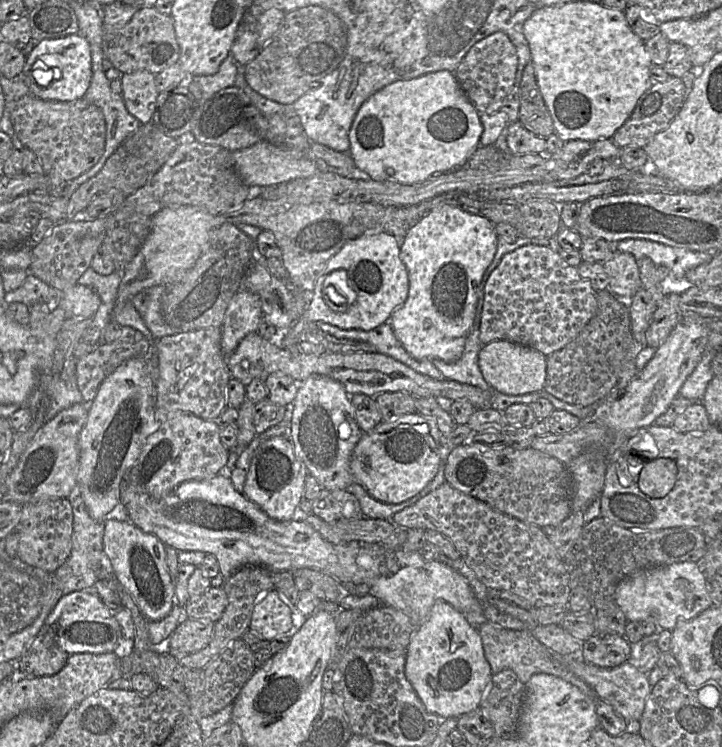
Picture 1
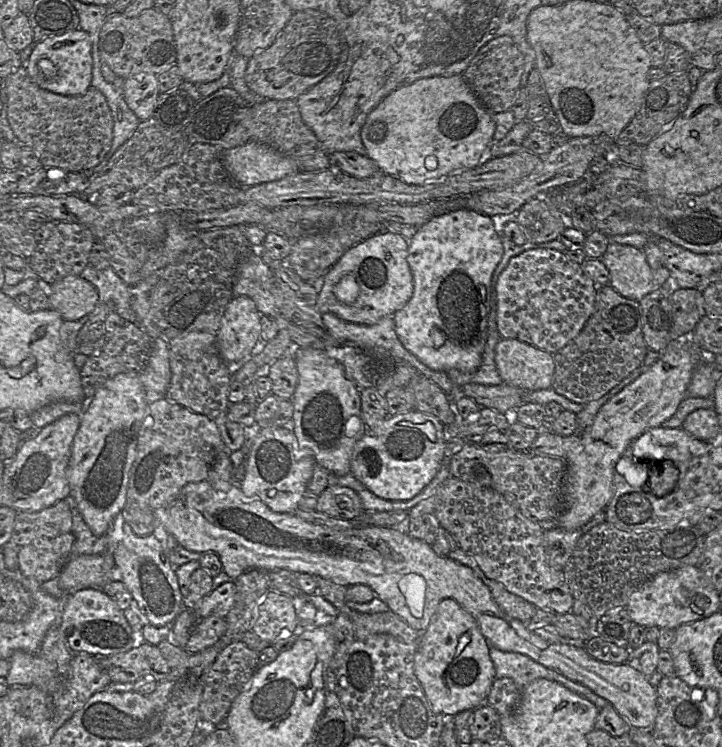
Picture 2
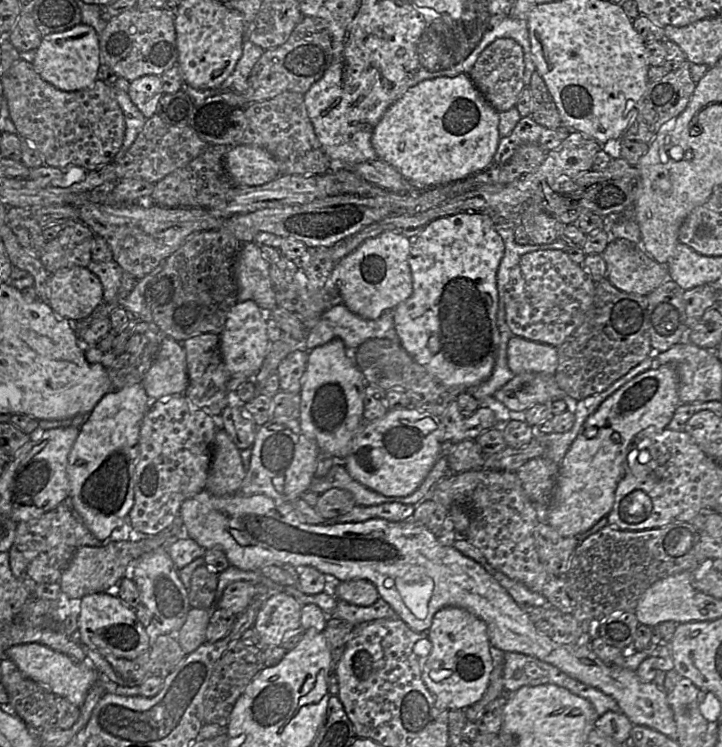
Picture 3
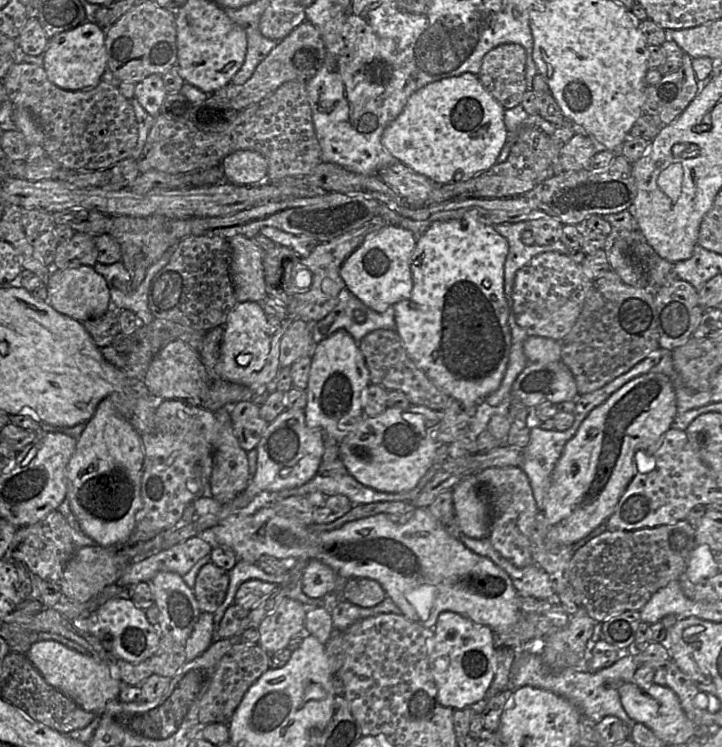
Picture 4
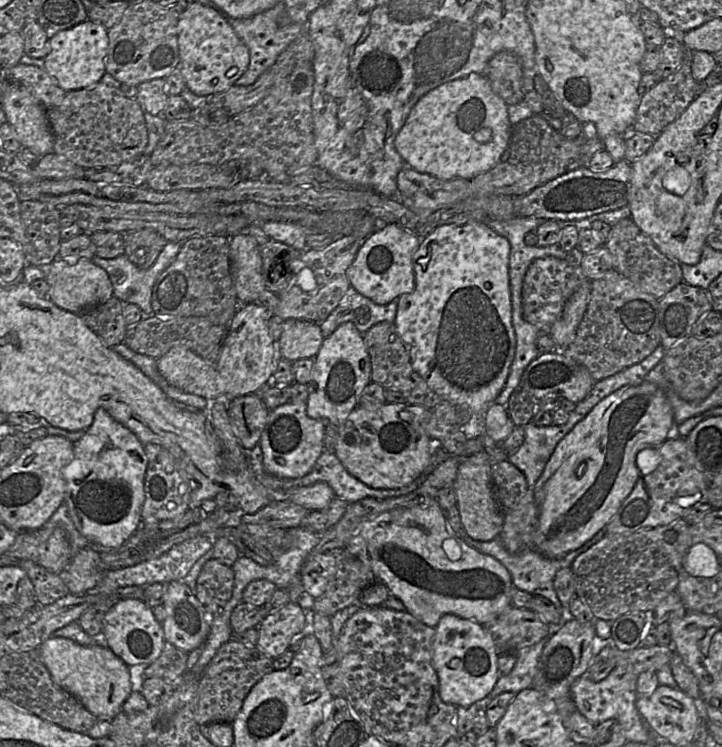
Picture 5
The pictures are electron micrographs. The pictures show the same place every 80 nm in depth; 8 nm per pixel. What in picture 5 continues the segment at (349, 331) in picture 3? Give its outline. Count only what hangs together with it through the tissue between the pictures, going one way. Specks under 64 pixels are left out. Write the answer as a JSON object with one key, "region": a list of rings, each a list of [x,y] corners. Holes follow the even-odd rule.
{"region":[[[350,286],[336,308],[320,323],[322,335],[329,337],[344,322],[352,322],[361,334],[377,323],[394,323],[397,304],[398,299],[378,305]]]}

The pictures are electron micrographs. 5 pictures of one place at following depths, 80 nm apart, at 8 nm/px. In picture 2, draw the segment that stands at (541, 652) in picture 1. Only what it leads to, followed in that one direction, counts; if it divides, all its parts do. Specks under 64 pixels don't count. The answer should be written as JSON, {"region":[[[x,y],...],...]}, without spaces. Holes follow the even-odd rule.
{"region":[[[490,646],[489,655],[494,664],[495,679],[502,677],[511,678],[519,688],[523,689],[535,679],[544,678],[562,684],[572,692],[592,702],[599,710],[610,704],[588,687],[567,678],[551,668],[543,666],[524,654],[502,651]]]}

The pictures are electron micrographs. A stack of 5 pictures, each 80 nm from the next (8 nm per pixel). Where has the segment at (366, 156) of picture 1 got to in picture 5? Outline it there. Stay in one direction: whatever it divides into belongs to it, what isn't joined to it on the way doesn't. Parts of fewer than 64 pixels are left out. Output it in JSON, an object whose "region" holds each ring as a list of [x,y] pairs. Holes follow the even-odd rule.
{"region":[[[477,73],[446,82],[422,96],[410,111],[398,132],[394,145],[405,162],[414,170],[440,180],[473,179],[497,165],[509,148],[512,125],[508,105],[491,88],[488,79]]]}

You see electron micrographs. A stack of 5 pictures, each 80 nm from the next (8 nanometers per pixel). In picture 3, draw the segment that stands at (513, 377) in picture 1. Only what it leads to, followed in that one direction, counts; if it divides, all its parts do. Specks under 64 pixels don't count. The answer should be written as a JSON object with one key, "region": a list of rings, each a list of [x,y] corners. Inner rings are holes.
{"region":[[[513,335],[507,344],[507,363],[514,375],[526,372],[553,375],[558,363],[557,348]]]}

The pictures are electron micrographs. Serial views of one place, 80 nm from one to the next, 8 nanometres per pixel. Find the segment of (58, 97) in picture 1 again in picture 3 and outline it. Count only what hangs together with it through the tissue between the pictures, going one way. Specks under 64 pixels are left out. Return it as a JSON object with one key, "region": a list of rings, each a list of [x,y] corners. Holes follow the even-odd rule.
{"region":[[[81,23],[66,31],[43,37],[32,64],[44,81],[61,91],[73,92],[94,84],[100,67],[99,55],[98,34],[92,26]]]}

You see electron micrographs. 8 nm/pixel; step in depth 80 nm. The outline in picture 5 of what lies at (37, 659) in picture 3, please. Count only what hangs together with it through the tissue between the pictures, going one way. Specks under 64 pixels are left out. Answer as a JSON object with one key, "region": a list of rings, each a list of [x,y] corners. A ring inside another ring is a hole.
{"region":[[[50,636],[38,650],[53,681],[75,696],[98,720],[111,721],[133,691],[129,667],[105,644],[83,646],[69,638]]]}

